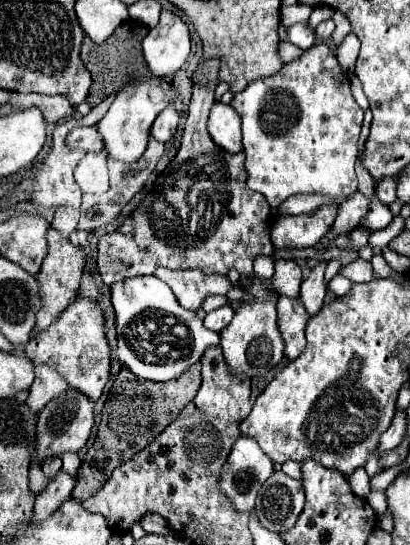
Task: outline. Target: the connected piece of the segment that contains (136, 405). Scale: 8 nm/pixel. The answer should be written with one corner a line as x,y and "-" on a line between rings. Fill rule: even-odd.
199,363
191,365
181,377
157,383
149,379
137,377
129,369
121,369
113,383
113,393
109,393
109,399
105,401
101,425
95,443
87,449
87,455
75,475
75,489
73,497
81,503
89,499
113,473
115,467
131,459
135,453
139,453
145,445
153,443
155,437
181,413
181,409
195,397
197,389
201,387
201,373

